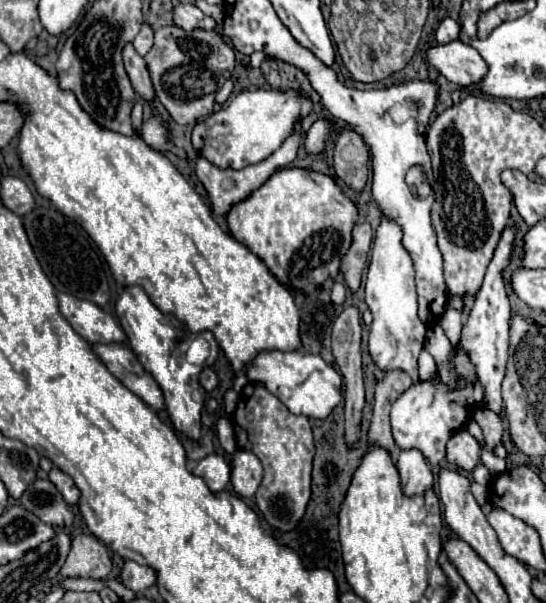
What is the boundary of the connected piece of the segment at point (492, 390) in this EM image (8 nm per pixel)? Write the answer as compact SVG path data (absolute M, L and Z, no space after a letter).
M506 227L502 233L502 239L494 251L494 257L488 265L484 283L476 295L476 303L468 315L466 325L462 327L460 343L458 349L462 349L470 363L474 365L476 379L484 387L484 407L502 415L502 395L500 395L500 385L506 375L506 361L508 361L508 329L510 329L510 305L508 305L508 295L506 295L506 283L502 279L502 269L508 265L510 255L512 255L512 241L514 241L514 227Z

